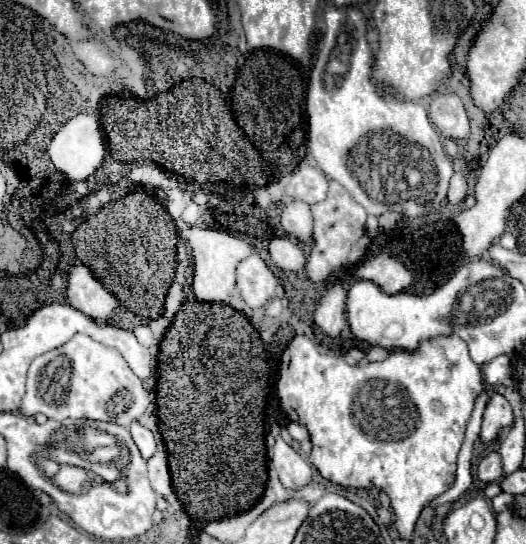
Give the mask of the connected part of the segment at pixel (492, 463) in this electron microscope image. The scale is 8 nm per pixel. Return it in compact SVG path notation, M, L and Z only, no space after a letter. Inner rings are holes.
M490 452L488 456L484 456L478 464L478 470L476 470L476 476L478 480L490 484L490 482L496 482L498 478L502 478L502 460L496 452Z

